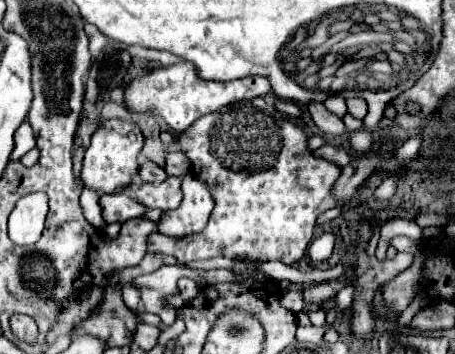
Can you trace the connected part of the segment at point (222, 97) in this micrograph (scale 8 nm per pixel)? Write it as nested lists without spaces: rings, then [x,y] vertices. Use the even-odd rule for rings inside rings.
[[[181,61],[177,65],[169,67],[157,67],[151,69],[147,75],[135,77],[131,83],[123,89],[123,103],[127,101],[127,111],[131,113],[153,113],[159,115],[173,131],[185,131],[189,125],[193,125],[199,117],[213,113],[225,105],[243,101],[243,99],[255,99],[263,97],[271,91],[271,85],[265,77],[245,77],[237,81],[205,81],[195,75],[195,69],[187,65],[187,61]]]

